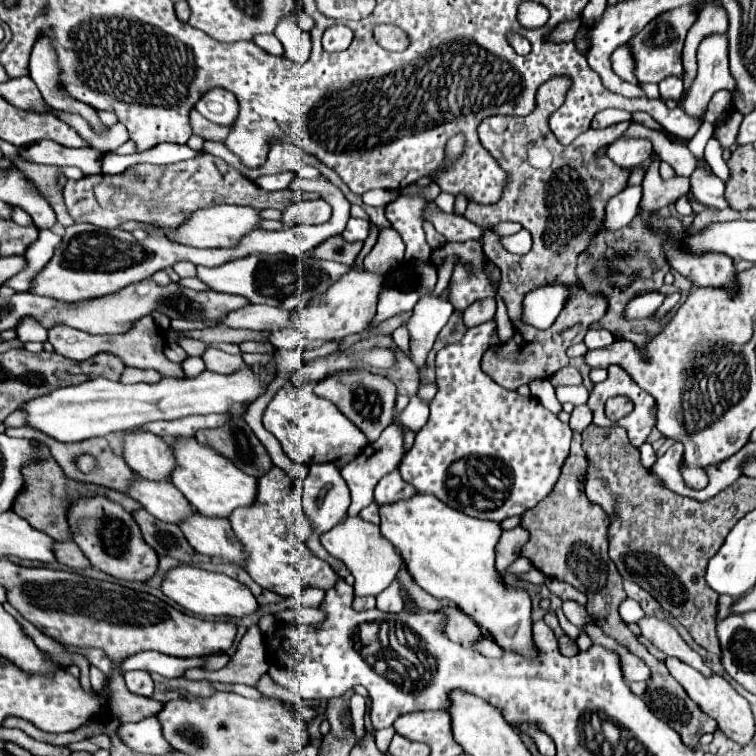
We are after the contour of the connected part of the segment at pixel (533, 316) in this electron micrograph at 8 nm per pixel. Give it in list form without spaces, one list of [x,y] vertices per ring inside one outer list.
[[[548,283],[524,297],[524,323],[548,329],[568,299],[568,287],[562,283]]]

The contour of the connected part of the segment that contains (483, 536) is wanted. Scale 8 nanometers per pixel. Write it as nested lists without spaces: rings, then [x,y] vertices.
[[[426,493],[380,505],[380,519],[380,535],[400,551],[408,573],[428,595],[454,601],[488,629],[502,649],[534,655],[530,595],[502,583],[494,567],[494,547],[502,535],[500,523],[468,517]]]

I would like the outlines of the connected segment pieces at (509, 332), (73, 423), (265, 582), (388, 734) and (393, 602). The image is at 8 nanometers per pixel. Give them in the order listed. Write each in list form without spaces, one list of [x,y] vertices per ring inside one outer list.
[[[495,295],[497,309],[494,318],[496,319],[498,335],[500,337],[500,343],[505,343],[514,334],[512,323],[508,317],[507,309],[504,301],[498,295]]]
[[[246,367],[234,375],[220,375],[214,371],[204,371],[192,379],[162,379],[160,383],[136,383],[124,385],[114,383],[104,377],[92,381],[56,389],[44,397],[34,397],[26,401],[20,409],[26,411],[26,425],[42,431],[44,435],[60,441],[74,443],[92,437],[104,437],[116,431],[130,431],[142,427],[150,421],[160,419],[180,419],[188,415],[208,415],[226,413],[230,403],[246,403],[260,397],[266,389],[258,375]]]
[[[272,467],[266,475],[262,475],[258,479],[256,501],[248,507],[236,509],[228,521],[244,549],[244,569],[260,587],[278,595],[294,595],[302,585],[326,591],[340,579],[324,559],[318,559],[308,549],[306,539],[314,531],[302,511],[302,495],[296,487],[296,481],[290,479],[282,469]]]
[[[393,726],[386,727],[375,731],[375,743],[382,753],[388,751],[388,741],[392,739],[392,735],[396,733]]]
[[[394,579],[390,583],[388,589],[384,589],[378,597],[376,597],[376,605],[380,607],[380,611],[388,611],[388,613],[398,613],[404,609],[404,603],[402,603],[402,597],[400,597],[400,585],[398,585],[398,579]]]

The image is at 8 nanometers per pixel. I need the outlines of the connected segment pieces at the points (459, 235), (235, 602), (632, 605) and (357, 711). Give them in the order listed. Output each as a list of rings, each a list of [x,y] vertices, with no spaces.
[[[432,211],[430,221],[436,227],[436,231],[446,237],[446,241],[468,241],[482,237],[482,229],[478,225],[472,225],[468,219],[458,215]]]
[[[192,565],[172,567],[164,575],[160,589],[168,599],[176,601],[184,609],[188,609],[190,613],[200,615],[200,617],[244,617],[258,609],[258,603],[246,585],[238,583],[236,579],[230,579],[228,575],[204,571],[204,569],[198,569]]]
[[[626,597],[624,599],[624,603],[620,603],[620,617],[626,621],[626,623],[636,623],[642,615],[644,615],[644,611],[642,611],[642,607],[638,605],[638,601],[634,601],[634,599],[630,599],[630,597]]]
[[[354,693],[350,699],[350,711],[353,720],[354,733],[357,740],[362,740],[364,737],[364,714],[365,714],[365,699]]]

